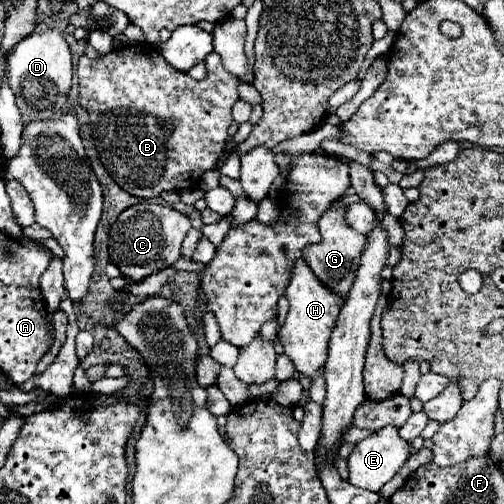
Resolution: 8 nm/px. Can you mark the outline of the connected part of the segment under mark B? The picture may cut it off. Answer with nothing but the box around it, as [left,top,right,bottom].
[79,43,239,199]

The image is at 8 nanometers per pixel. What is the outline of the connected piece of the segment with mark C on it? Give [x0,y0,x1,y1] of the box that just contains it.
[109,201,191,281]

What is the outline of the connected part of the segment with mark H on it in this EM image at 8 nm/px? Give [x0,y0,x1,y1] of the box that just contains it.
[277,259,343,379]

